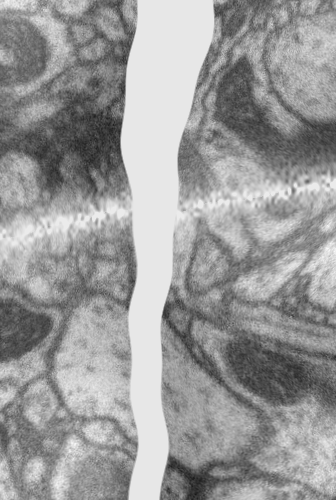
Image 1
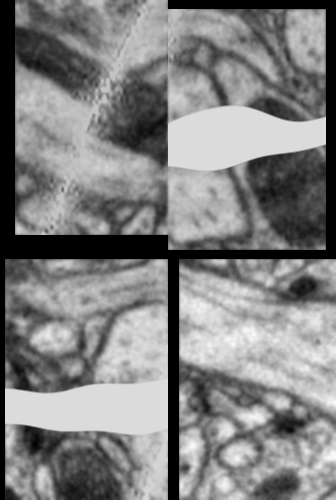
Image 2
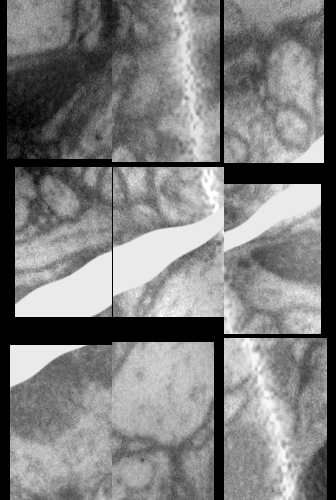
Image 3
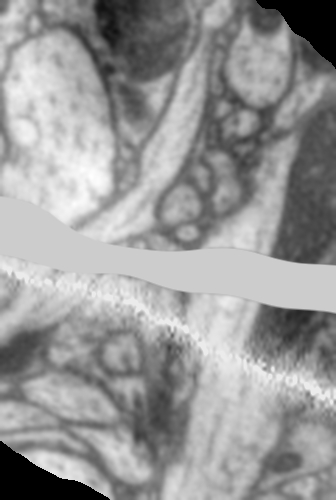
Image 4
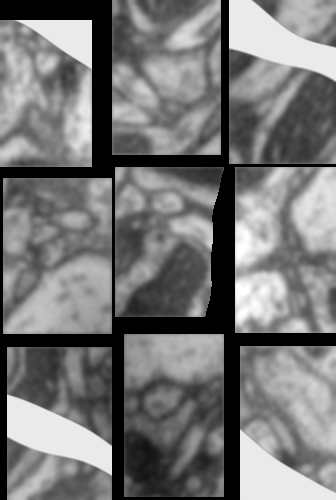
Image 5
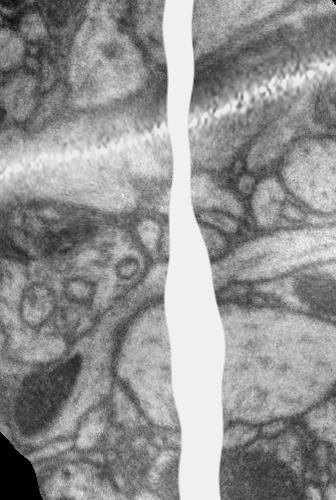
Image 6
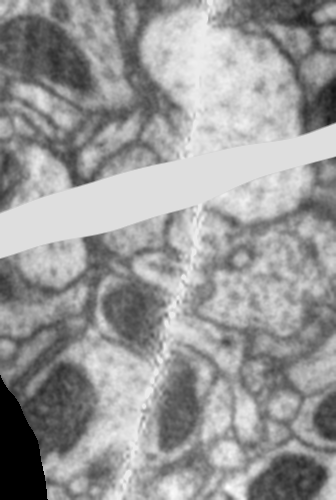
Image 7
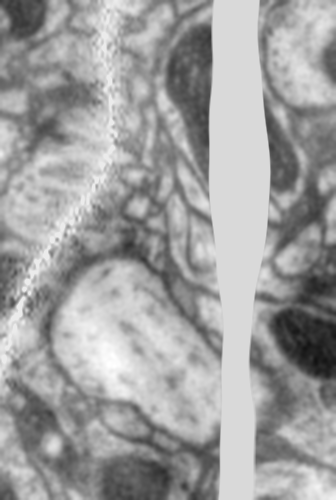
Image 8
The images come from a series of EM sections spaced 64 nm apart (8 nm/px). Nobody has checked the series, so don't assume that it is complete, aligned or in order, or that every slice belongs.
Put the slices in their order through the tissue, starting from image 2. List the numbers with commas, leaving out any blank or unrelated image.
2, 4, 6, 3, 1, 8, 5, 7

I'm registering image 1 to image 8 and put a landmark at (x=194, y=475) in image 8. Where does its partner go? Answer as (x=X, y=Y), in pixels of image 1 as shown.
(x=186, y=490)

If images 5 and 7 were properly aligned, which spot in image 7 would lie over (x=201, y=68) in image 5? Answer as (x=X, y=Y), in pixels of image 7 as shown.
(x=161, y=227)

